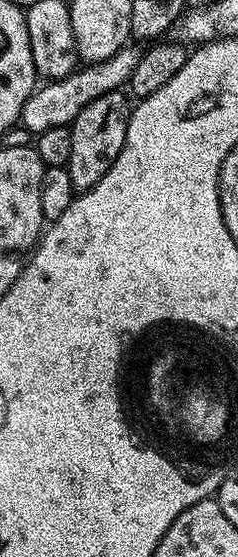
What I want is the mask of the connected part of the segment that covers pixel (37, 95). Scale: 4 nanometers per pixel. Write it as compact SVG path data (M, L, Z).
M123 47L107 61L83 64L68 76L61 77L59 81L47 80L39 84L24 103L20 118L21 128L26 128L31 135L37 135L52 127L70 125L76 119L76 115L80 115L80 111L84 111L88 103L92 103L92 99L100 99L100 95L108 95L129 86L132 71L136 71L136 63L140 63L142 58L139 50L130 48Z

